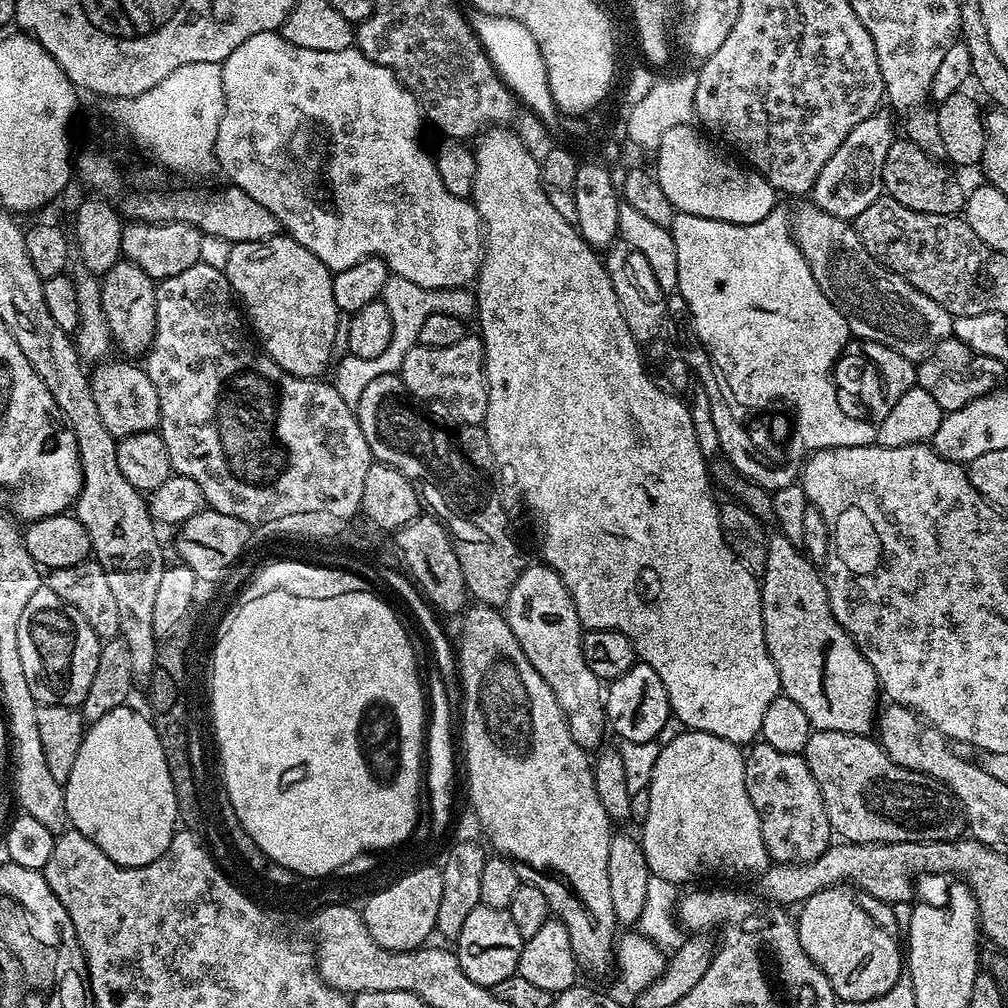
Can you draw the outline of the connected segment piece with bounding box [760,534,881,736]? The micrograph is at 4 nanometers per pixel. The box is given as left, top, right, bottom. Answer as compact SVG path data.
M776 534L769 539L768 557L763 577L760 580L760 601L762 602L766 646L778 670L781 693L793 699L802 708L811 727L817 732L834 730L859 736L869 735L878 719L876 696L881 695L880 683L874 674L874 666L866 662L860 647L834 618L821 569L785 536Z

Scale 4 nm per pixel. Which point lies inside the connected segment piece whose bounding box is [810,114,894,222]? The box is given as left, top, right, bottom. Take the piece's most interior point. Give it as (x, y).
(852, 180)

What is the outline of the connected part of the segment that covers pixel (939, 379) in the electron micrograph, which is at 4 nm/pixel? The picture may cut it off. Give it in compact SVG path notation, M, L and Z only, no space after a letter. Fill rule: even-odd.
M949 338L938 342L932 353L916 364L916 382L922 390L926 390L926 394L930 394L930 398L934 398L934 402L938 402L938 406L942 406L942 410L947 414L1003 385L1004 368L1006 368L1005 361L986 358L984 354L972 352L970 346L966 346L960 340Z

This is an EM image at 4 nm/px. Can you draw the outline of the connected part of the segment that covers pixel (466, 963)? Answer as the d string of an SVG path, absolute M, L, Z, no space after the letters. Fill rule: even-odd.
M480 903L474 910L470 910L466 923L456 935L454 951L470 982L478 982L478 986L483 988L495 989L498 982L517 975L516 967L525 939L525 936L518 934L518 926L514 926L514 918L510 918L507 908L491 908Z

